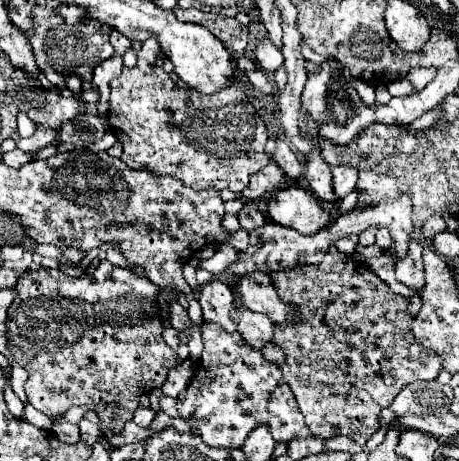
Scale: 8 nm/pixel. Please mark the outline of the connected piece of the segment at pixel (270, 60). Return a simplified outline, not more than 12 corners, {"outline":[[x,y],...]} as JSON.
{"outline":[[266,31],[256,37],[256,63],[274,73],[284,63],[282,51],[270,45]]}

